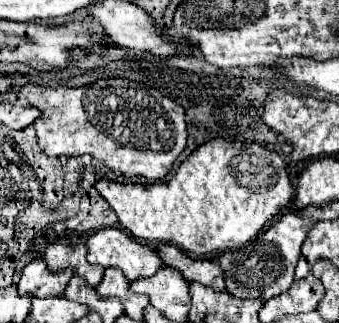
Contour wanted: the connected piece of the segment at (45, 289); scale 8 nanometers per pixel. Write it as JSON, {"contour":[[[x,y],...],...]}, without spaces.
{"contour":[[[33,260],[23,268],[23,276],[17,282],[21,296],[35,296],[35,298],[51,298],[63,296],[69,280],[73,278],[73,270],[51,272],[45,260]]]}

